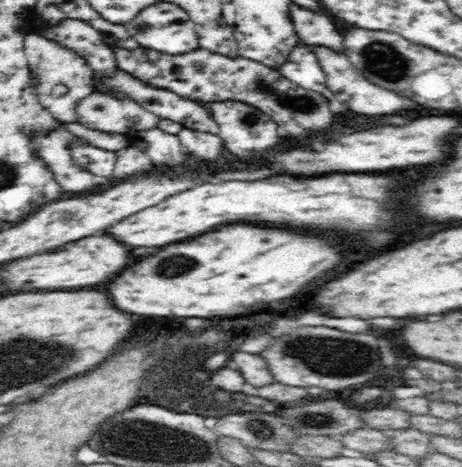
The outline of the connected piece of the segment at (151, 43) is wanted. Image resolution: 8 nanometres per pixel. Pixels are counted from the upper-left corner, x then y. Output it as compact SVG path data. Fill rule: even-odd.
M162 1L154 6L148 6L146 10L142 10L142 14L138 14L138 18L134 18L134 22L126 26L126 30L142 46L160 50L166 54L184 54L184 52L200 48L196 40L196 24L188 18L188 14L182 8L174 6L171 2Z

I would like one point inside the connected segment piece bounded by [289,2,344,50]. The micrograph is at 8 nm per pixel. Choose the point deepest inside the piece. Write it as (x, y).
(311, 28)

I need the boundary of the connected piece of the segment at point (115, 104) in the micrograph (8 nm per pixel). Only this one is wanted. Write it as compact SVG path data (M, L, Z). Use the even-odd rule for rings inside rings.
M90 94L78 102L78 122L92 130L126 134L128 130L150 130L158 126L158 116L132 100L110 98L108 94Z

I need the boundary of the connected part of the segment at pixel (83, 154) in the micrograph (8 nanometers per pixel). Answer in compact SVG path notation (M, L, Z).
M76 140L74 148L70 147L76 164L80 164L82 168L90 170L96 176L112 176L114 164L116 164L116 152L106 152L106 150L94 148L82 140Z

